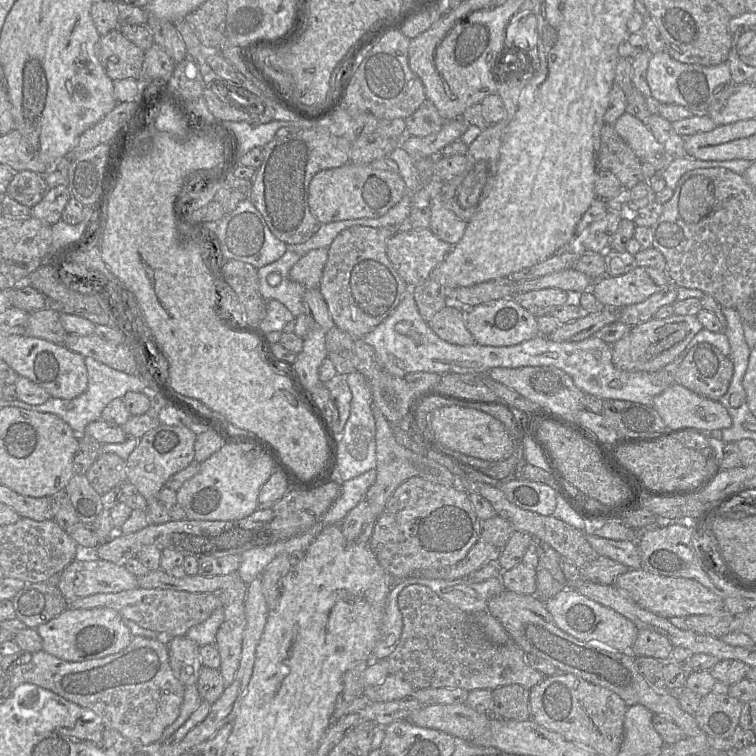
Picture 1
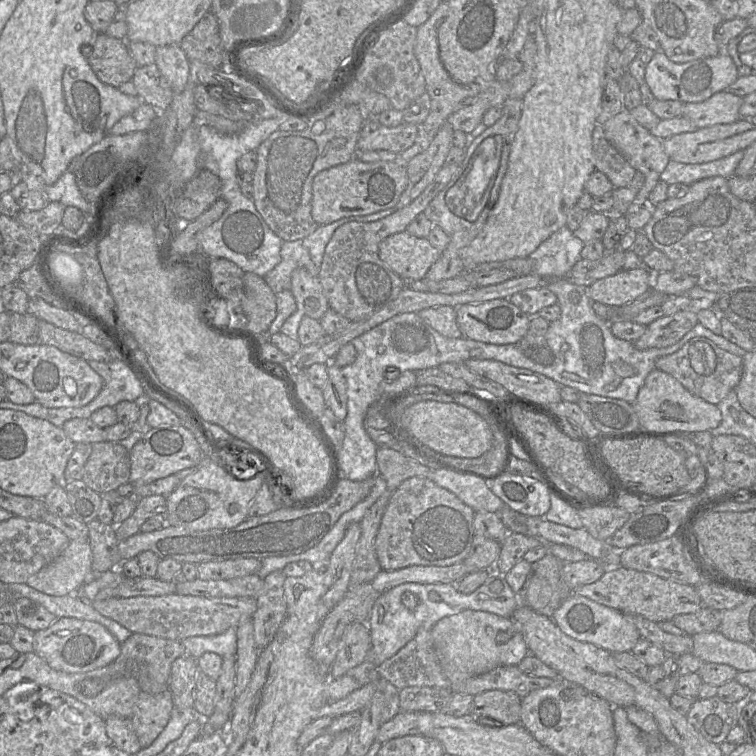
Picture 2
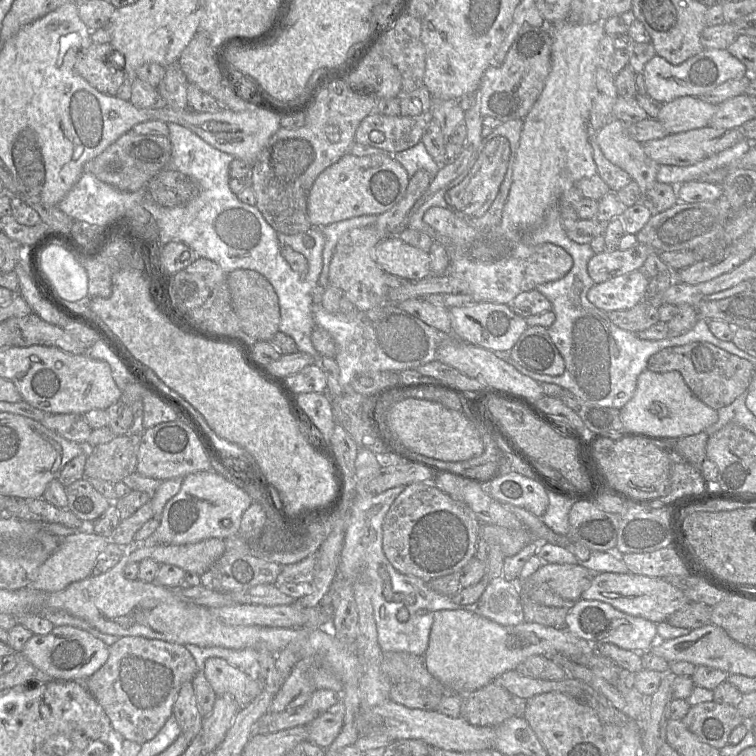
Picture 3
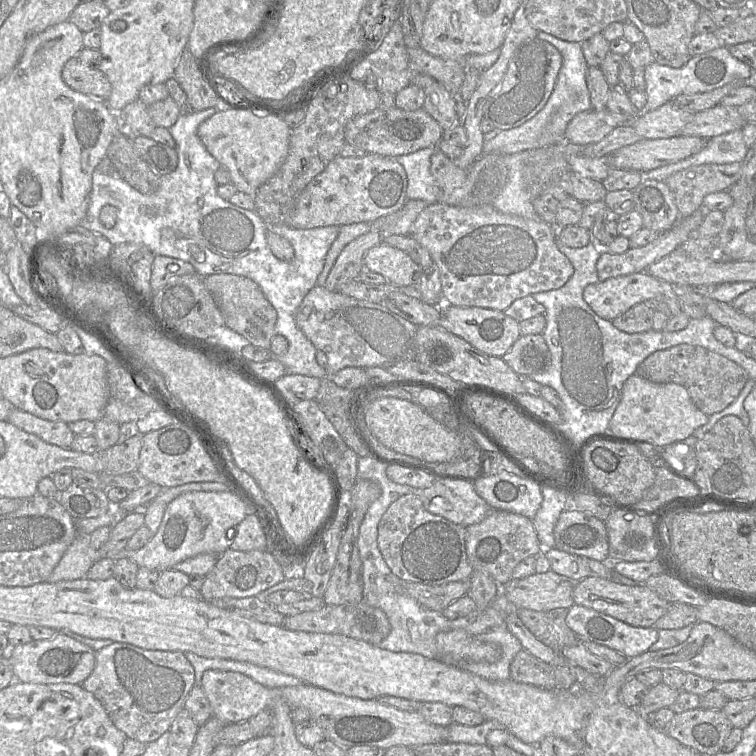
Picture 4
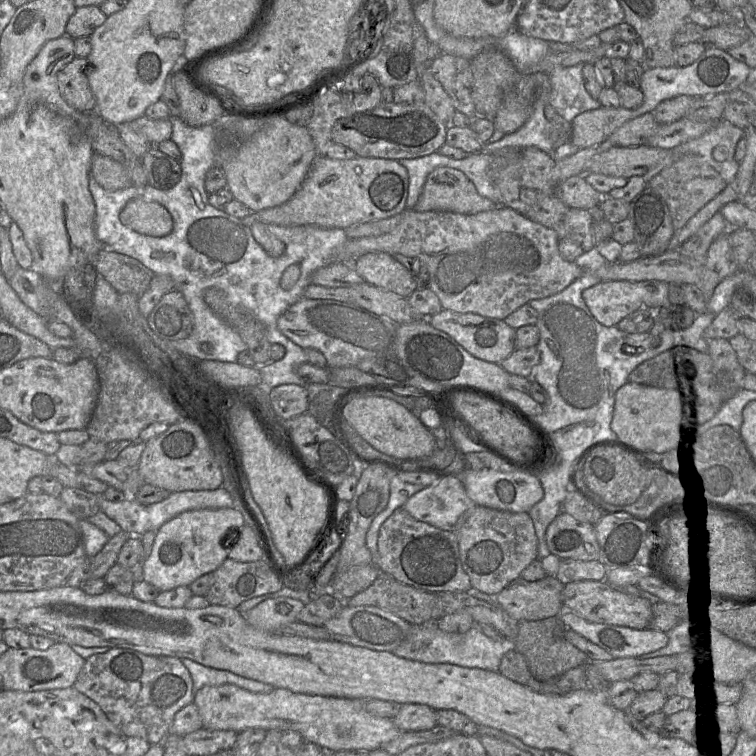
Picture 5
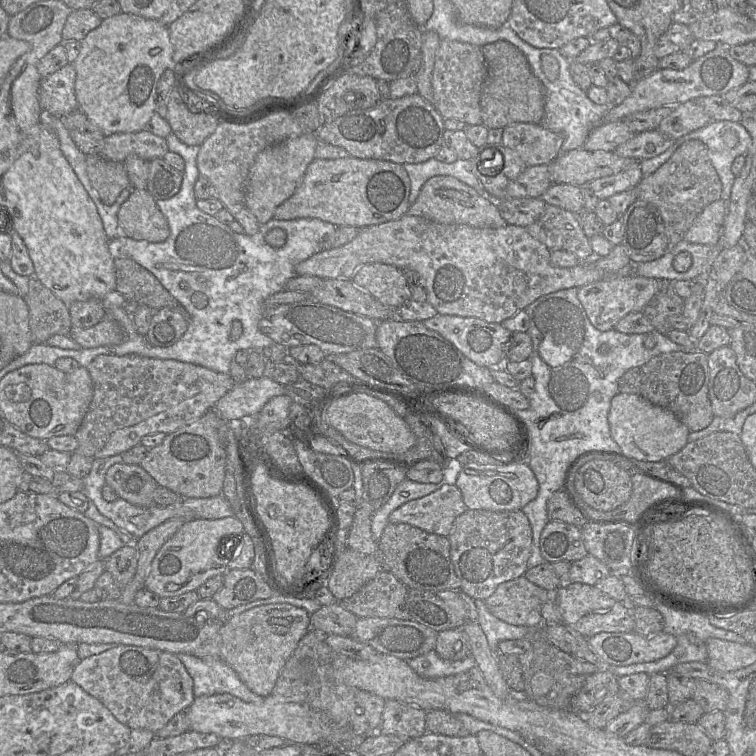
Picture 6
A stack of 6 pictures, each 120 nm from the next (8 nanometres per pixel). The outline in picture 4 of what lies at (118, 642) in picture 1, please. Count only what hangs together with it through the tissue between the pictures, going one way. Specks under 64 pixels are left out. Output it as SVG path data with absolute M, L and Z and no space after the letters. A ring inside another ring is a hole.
M57 632L51 639L32 639L29 643L11 647L9 660L14 671L15 681L34 684L81 684L94 669L95 654L96 651L88 645L66 633Z

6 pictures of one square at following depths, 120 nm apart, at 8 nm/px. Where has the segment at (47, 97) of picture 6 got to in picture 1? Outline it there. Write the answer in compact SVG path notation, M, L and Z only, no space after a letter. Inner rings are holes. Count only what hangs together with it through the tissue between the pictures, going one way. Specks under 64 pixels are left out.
M119 29L101 36L97 56L112 80L139 79L142 74L145 51L126 38Z

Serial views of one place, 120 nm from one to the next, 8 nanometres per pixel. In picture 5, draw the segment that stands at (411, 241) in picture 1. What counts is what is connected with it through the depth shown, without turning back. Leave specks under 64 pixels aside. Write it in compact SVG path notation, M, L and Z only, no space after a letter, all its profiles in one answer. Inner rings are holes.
M370 252L354 261L354 270L371 285L408 298L416 289L416 281L394 256L385 252Z

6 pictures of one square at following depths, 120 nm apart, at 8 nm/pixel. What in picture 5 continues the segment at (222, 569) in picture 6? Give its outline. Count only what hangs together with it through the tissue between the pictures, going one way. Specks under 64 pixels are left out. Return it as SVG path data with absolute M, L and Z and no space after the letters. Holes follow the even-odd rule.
M218 508L218 509L200 509L200 510L192 510L183 512L176 517L170 519L166 523L164 523L157 531L151 553L149 556L144 560L143 564L143 580L148 582L149 584L156 587L159 591L167 591L174 589L179 586L190 586L190 584L195 581L200 576L215 571L228 557L231 548L231 538L233 542L234 535L239 531L241 527L245 524L244 517L242 513L235 508Z

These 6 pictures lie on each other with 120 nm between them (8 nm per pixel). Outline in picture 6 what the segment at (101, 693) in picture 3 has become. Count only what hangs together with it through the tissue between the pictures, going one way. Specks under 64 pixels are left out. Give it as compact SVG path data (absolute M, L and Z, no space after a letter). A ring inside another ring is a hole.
M117 645L81 660L71 679L99 700L121 724L131 730L156 733L194 701L193 679L173 653L131 645Z

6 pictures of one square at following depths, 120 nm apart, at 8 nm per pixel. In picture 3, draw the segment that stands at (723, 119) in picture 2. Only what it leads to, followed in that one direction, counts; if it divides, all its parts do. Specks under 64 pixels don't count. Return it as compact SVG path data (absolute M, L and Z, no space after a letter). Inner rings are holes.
M682 96L664 103L656 118L669 134L703 128L709 125L717 105L701 97Z

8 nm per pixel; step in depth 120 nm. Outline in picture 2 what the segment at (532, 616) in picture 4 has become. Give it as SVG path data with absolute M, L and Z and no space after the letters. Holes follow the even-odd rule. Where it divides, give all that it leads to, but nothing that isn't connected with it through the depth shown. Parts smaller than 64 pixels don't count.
M552 553L532 564L518 595L521 604L551 617L572 594L563 575L563 562Z

